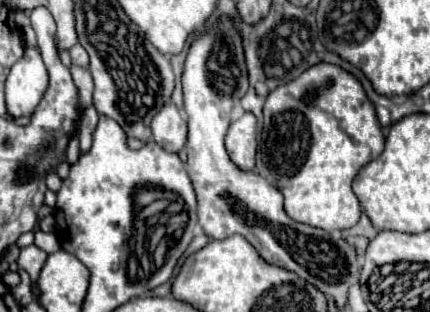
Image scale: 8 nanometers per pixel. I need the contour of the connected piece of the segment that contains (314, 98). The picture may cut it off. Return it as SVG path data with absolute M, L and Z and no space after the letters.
M319 62L307 68L299 78L277 86L263 106L263 132L259 142L261 162L269 168L275 188L285 196L285 212L295 220L321 230L347 230L359 222L361 204L351 190L357 172L383 152L385 136L381 132L375 106L367 98L361 82L335 64Z

